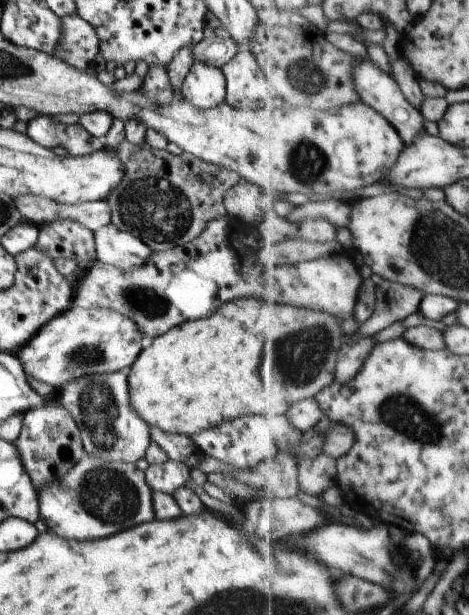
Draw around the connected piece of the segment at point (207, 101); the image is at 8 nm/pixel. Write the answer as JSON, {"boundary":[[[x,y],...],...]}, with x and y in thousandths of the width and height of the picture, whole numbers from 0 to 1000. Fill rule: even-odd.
{"boundary":[[[416,99],[390,130],[386,154],[420,177],[454,177],[482,166],[482,132],[463,107]]]}

